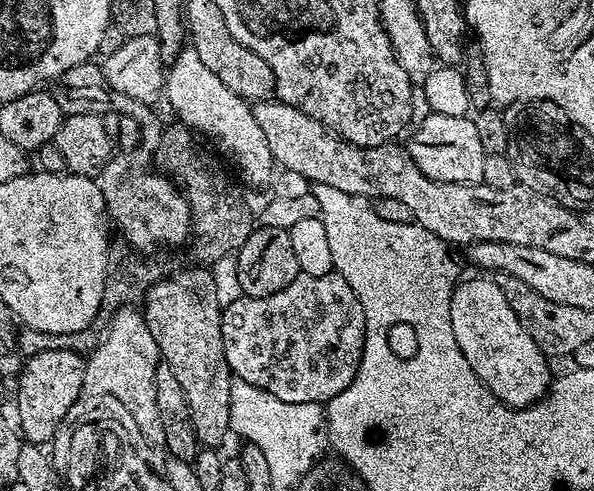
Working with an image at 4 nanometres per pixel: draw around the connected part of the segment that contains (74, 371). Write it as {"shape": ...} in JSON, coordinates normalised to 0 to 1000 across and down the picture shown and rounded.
{"shape":[[[84,711],[44,729],[32,758],[32,857],[29,874],[51,904],[71,908],[99,874],[99,864],[113,849],[113,839],[140,809],[140,774],[146,745],[141,721],[125,719],[121,711]]]}

